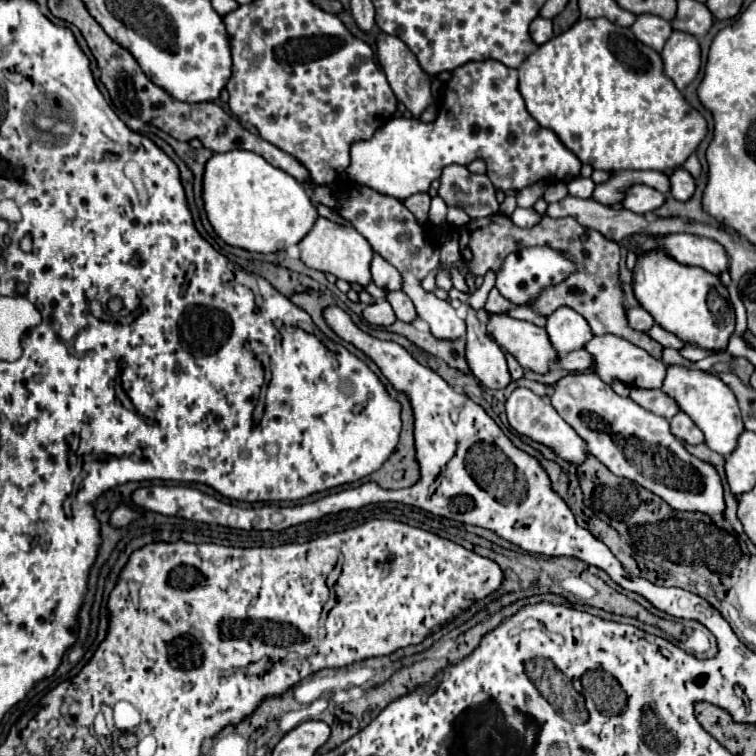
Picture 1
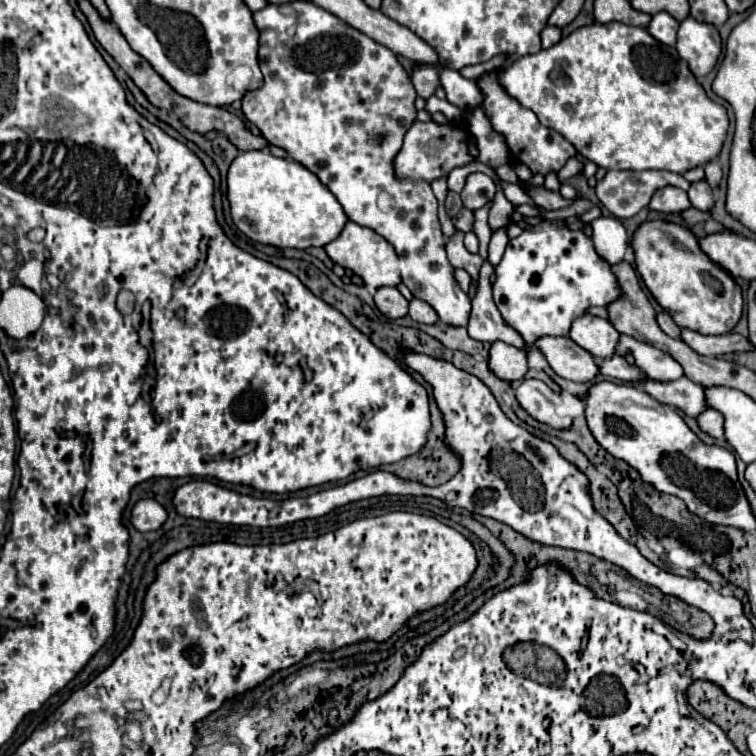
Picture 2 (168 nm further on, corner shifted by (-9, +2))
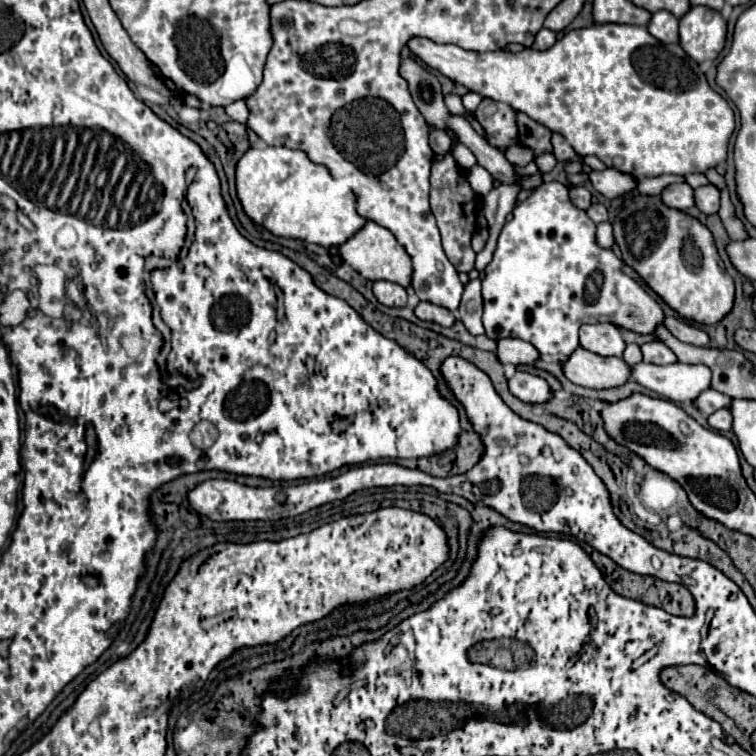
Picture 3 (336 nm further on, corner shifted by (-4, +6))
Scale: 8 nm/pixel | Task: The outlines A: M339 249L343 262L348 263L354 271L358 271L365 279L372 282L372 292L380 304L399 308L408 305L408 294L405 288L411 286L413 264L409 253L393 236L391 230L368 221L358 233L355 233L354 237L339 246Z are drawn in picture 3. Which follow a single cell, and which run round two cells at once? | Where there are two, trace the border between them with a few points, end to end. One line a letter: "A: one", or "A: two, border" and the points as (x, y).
A: two, border (372, 282), (377, 279), (390, 280), (404, 288)

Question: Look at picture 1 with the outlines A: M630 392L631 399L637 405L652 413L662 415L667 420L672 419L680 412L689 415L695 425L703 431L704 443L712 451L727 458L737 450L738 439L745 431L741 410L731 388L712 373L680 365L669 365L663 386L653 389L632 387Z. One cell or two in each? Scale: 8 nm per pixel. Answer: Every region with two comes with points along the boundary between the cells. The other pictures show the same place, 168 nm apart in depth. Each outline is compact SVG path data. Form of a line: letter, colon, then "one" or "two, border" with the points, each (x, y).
A: two, border (660, 388), (676, 400), (681, 411)

